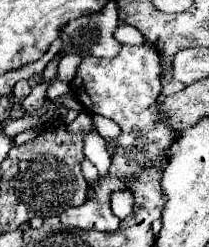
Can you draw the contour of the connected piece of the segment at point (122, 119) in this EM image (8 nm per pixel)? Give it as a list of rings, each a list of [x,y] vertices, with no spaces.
[[[144,43],[144,45],[122,45],[120,53],[112,59],[98,59],[98,57],[86,57],[82,59],[82,65],[76,71],[76,77],[70,81],[72,93],[76,99],[84,105],[86,111],[104,115],[120,125],[122,135],[118,141],[118,153],[112,157],[110,165],[110,177],[100,179],[100,185],[94,189],[94,199],[86,201],[80,207],[66,209],[60,219],[68,227],[78,229],[96,229],[96,231],[116,231],[121,220],[110,209],[110,193],[118,189],[126,189],[126,177],[134,175],[144,165],[152,165],[158,161],[160,155],[168,153],[176,131],[170,131],[166,125],[158,125],[154,117],[154,109],[158,107],[158,95],[160,95],[160,57],[158,51]]]

